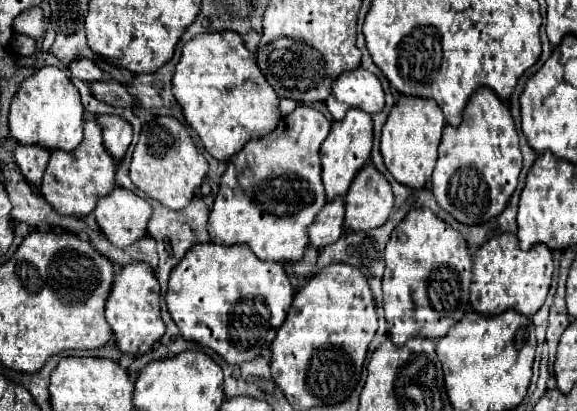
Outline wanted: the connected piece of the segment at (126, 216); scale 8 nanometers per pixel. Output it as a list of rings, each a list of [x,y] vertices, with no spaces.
[[[113,187],[111,193],[97,199],[93,211],[99,229],[115,247],[127,247],[147,235],[147,219],[151,205],[123,187]]]

